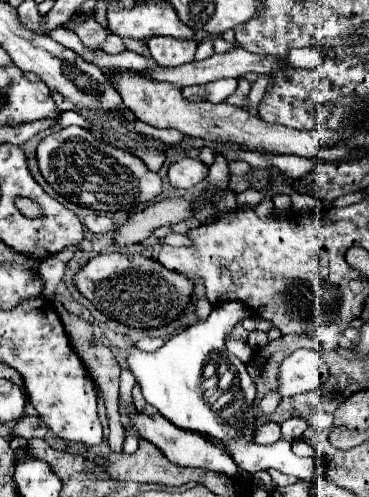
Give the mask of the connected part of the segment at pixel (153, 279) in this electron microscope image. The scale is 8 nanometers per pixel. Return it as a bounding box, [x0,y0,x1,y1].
[73,254,193,330]

